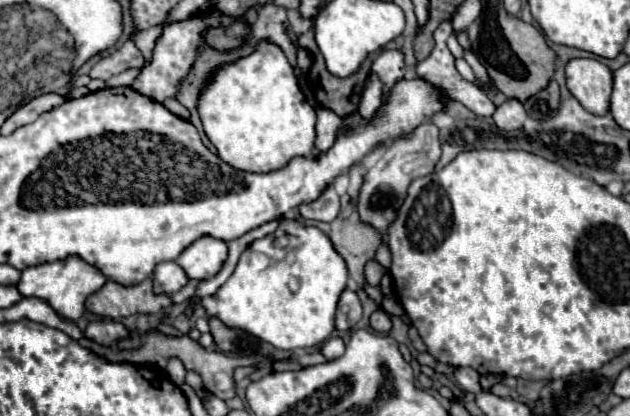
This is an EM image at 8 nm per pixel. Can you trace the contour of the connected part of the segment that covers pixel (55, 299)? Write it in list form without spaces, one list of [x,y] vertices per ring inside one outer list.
[[[70,255],[64,261],[54,261],[54,263],[42,263],[36,267],[26,267],[22,271],[22,279],[18,283],[18,291],[24,297],[40,297],[44,301],[48,301],[52,305],[52,309],[70,319],[70,321],[78,321],[84,313],[84,301],[88,295],[96,293],[108,279],[104,277],[104,273],[86,263],[84,259],[80,259],[78,255]]]

